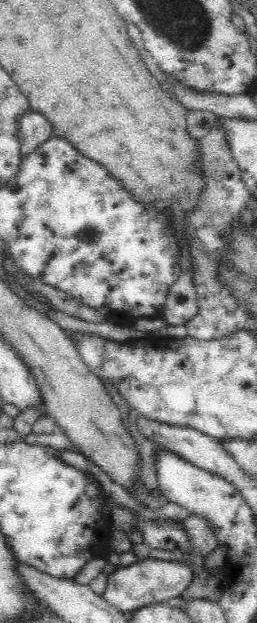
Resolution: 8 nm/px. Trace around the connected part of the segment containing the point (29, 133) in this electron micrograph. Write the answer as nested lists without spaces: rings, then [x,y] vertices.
[[[32,109],[26,111],[20,118],[19,143],[22,156],[29,155],[45,140],[54,135],[54,129],[46,117]]]

